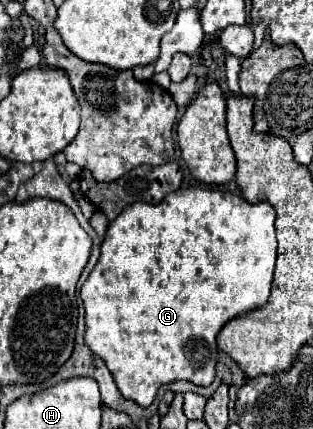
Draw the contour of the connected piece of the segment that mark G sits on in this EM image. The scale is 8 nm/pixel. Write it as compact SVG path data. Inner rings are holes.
M190 187L190 189L178 189L170 193L162 203L150 207L150 203L134 203L134 207L126 207L114 223L108 225L106 239L100 249L100 259L96 267L92 269L90 277L84 281L80 289L80 297L84 303L86 311L86 335L84 341L90 347L92 353L102 357L120 389L120 393L126 399L136 401L142 409L148 409L158 393L158 389L166 383L186 379L196 385L210 385L214 375L216 375L216 361L218 361L218 347L216 347L216 335L220 329L234 317L246 315L250 311L262 309L268 303L270 297L270 287L272 287L272 273L274 273L274 261L276 261L276 233L274 233L274 209L268 203L248 203L246 199L238 195L228 195L222 191L212 191L212 189L200 189L200 187Z

